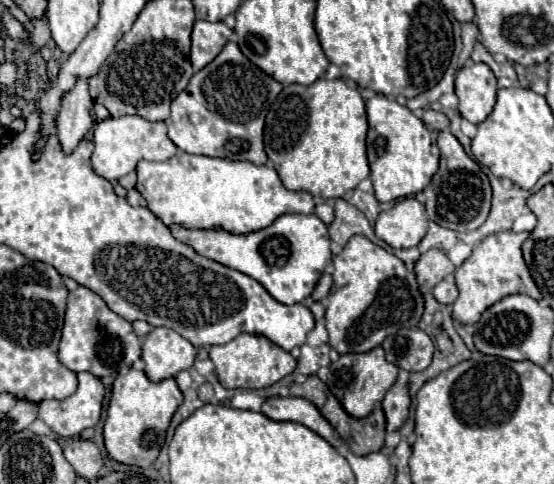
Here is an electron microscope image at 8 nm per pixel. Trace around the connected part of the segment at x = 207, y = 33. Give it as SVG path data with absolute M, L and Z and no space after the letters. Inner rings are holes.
M196 20L192 30L192 52L190 52L194 72L210 64L220 54L220 50L224 48L224 44L230 40L232 34L234 30L230 30L224 22Z

